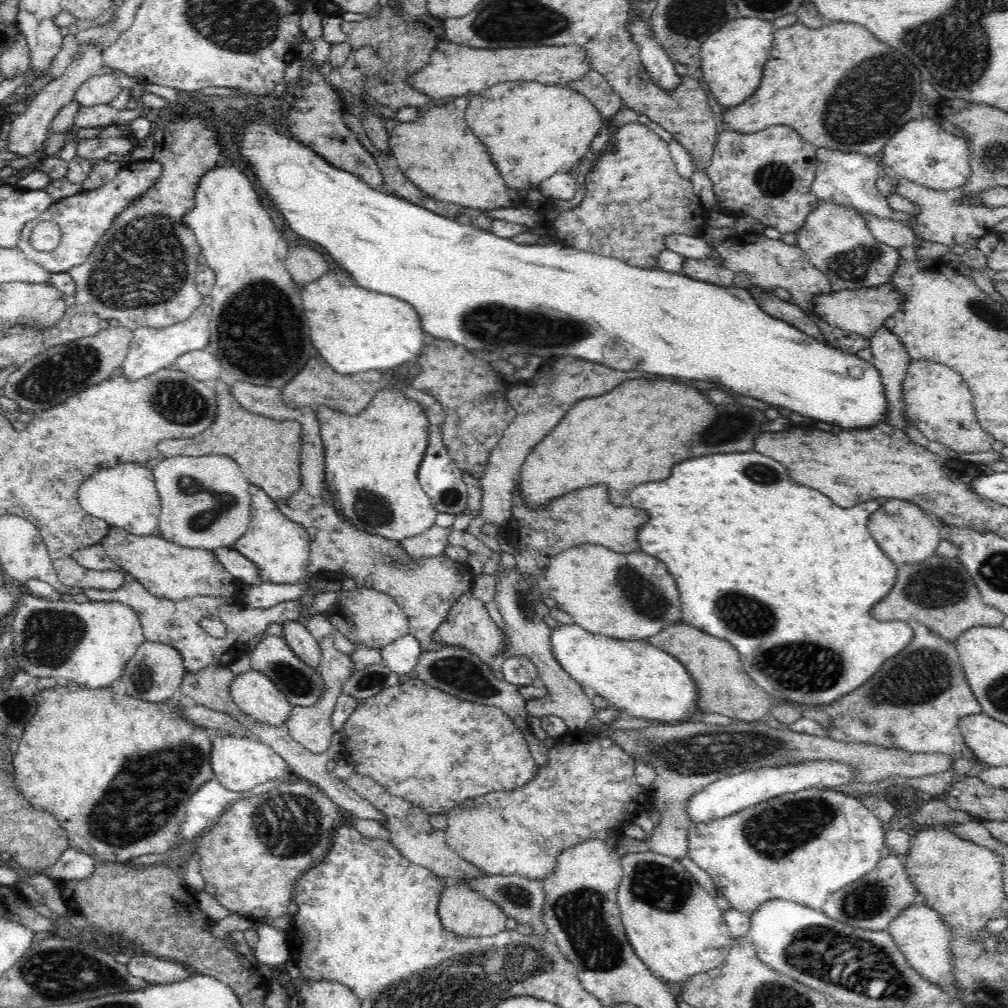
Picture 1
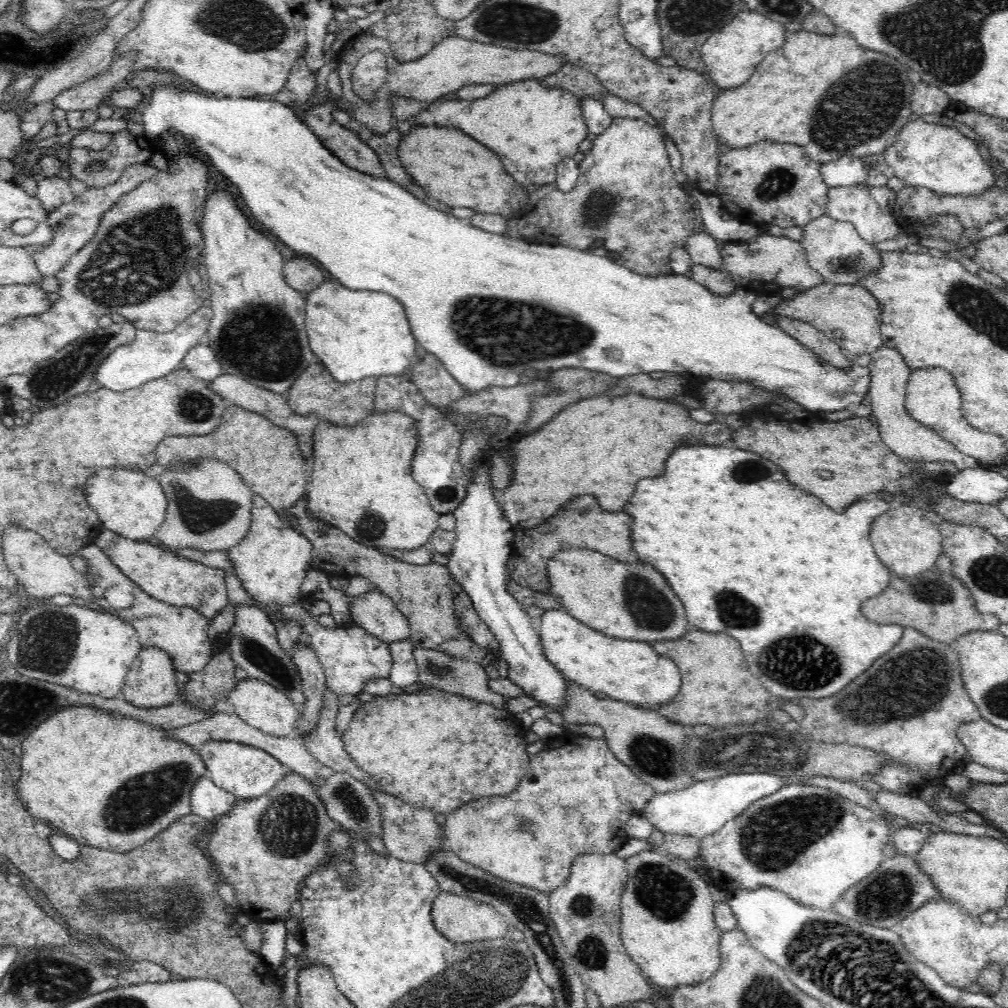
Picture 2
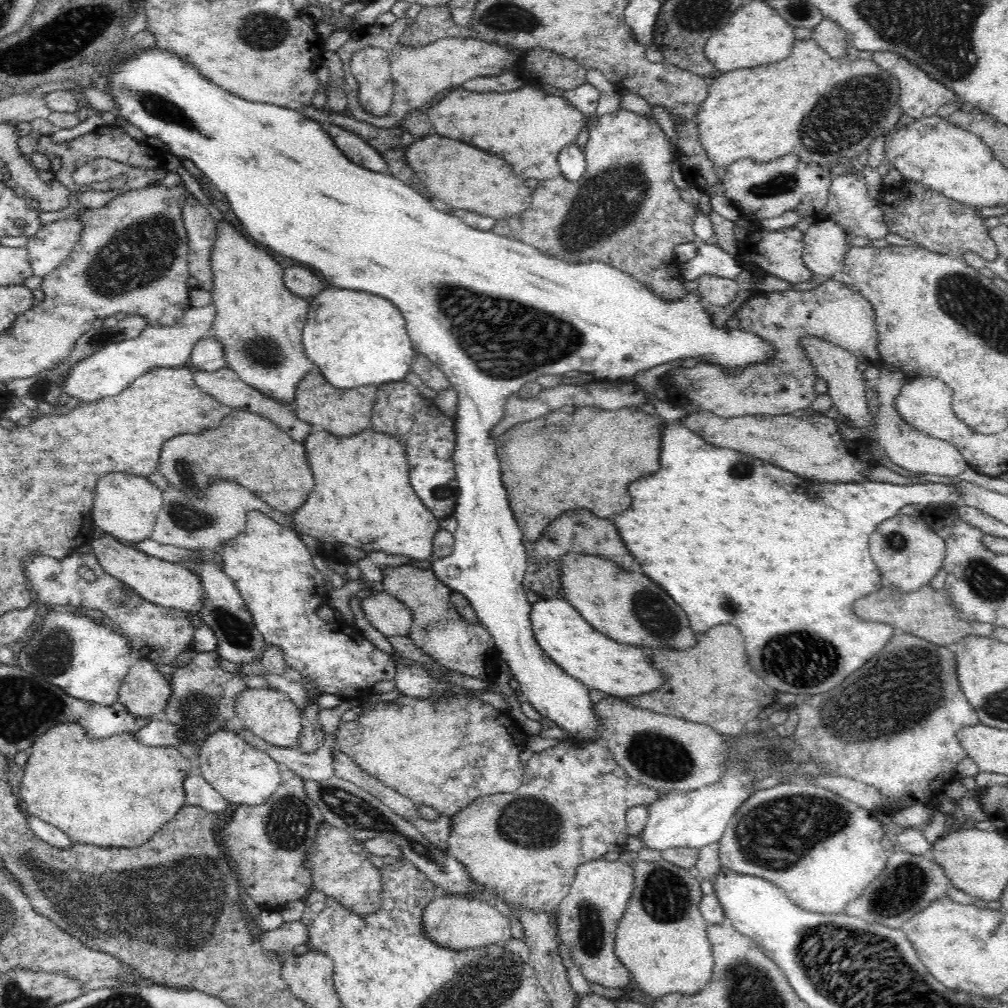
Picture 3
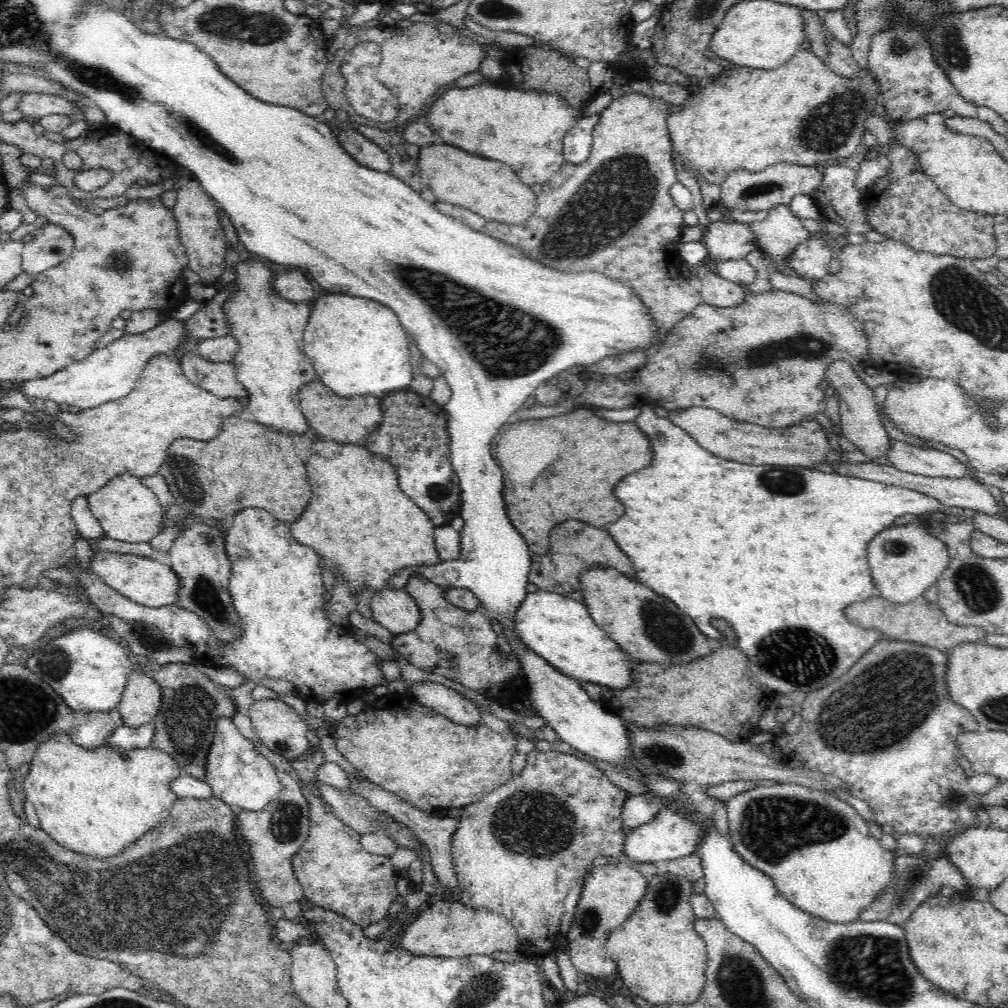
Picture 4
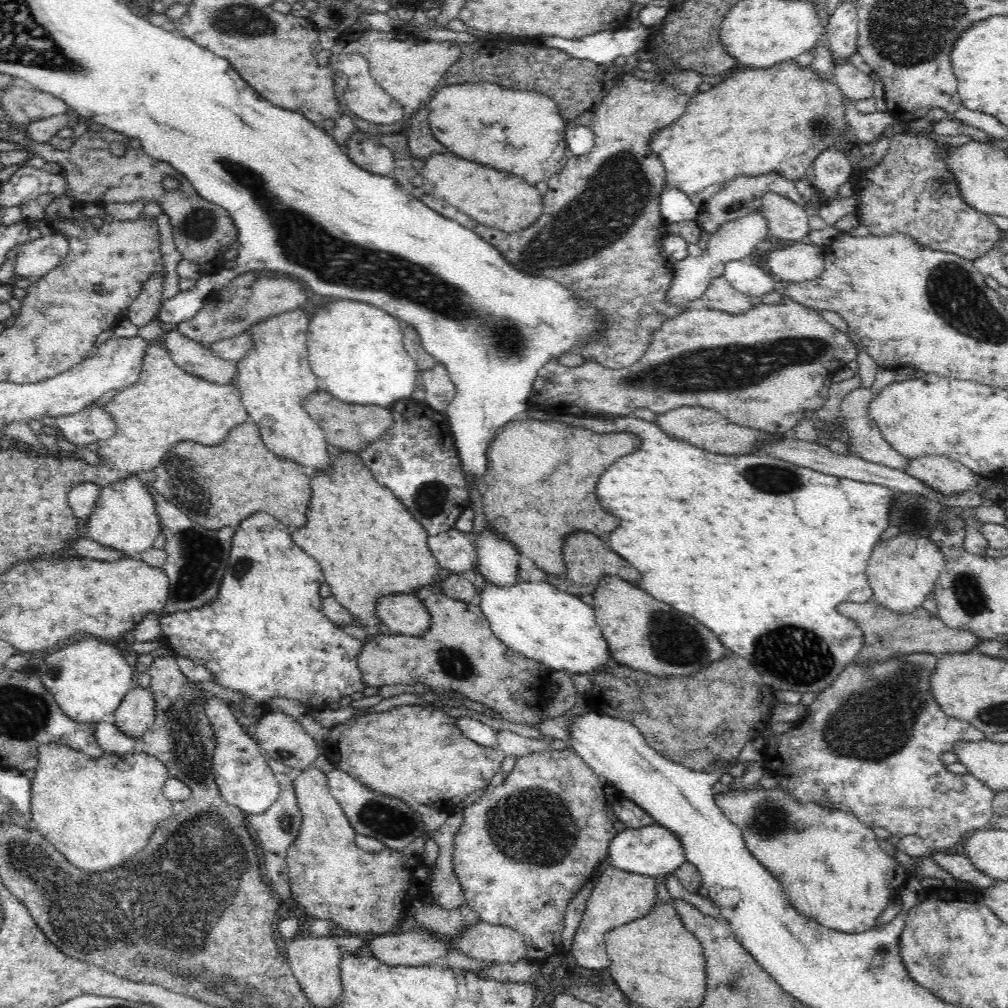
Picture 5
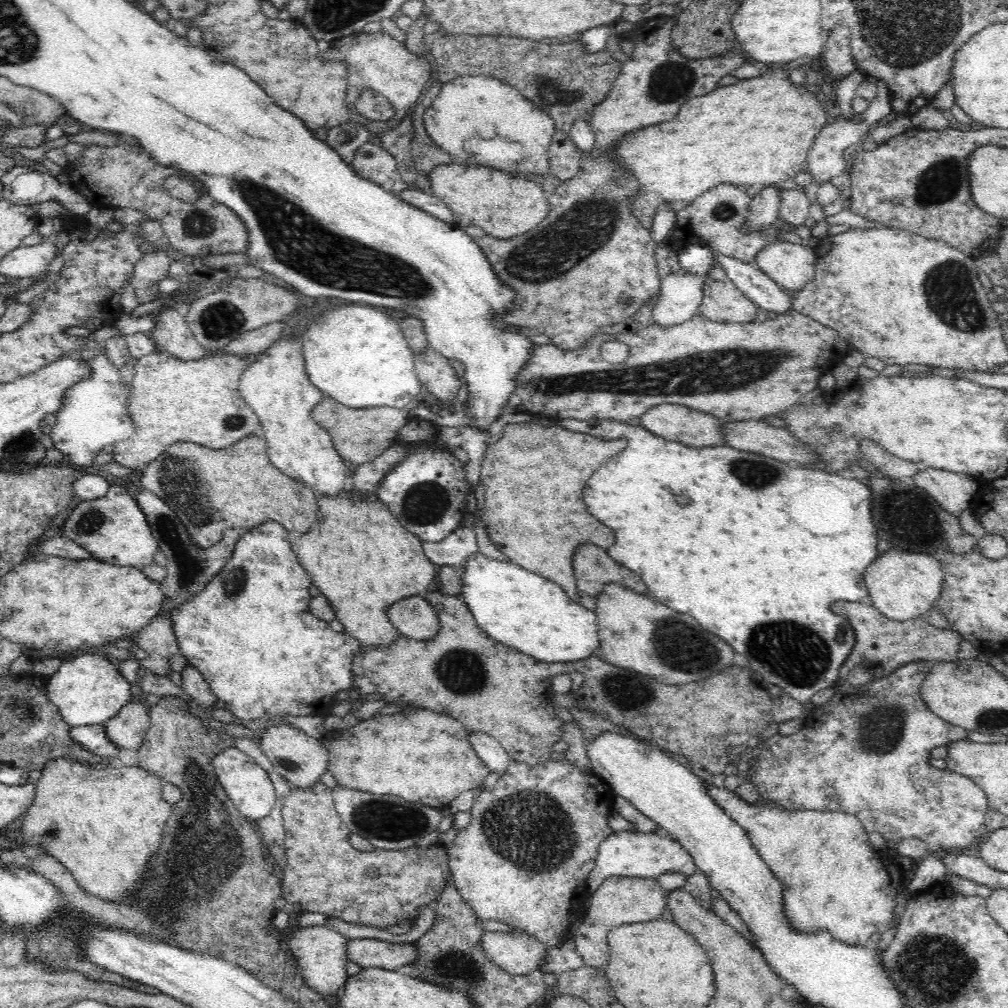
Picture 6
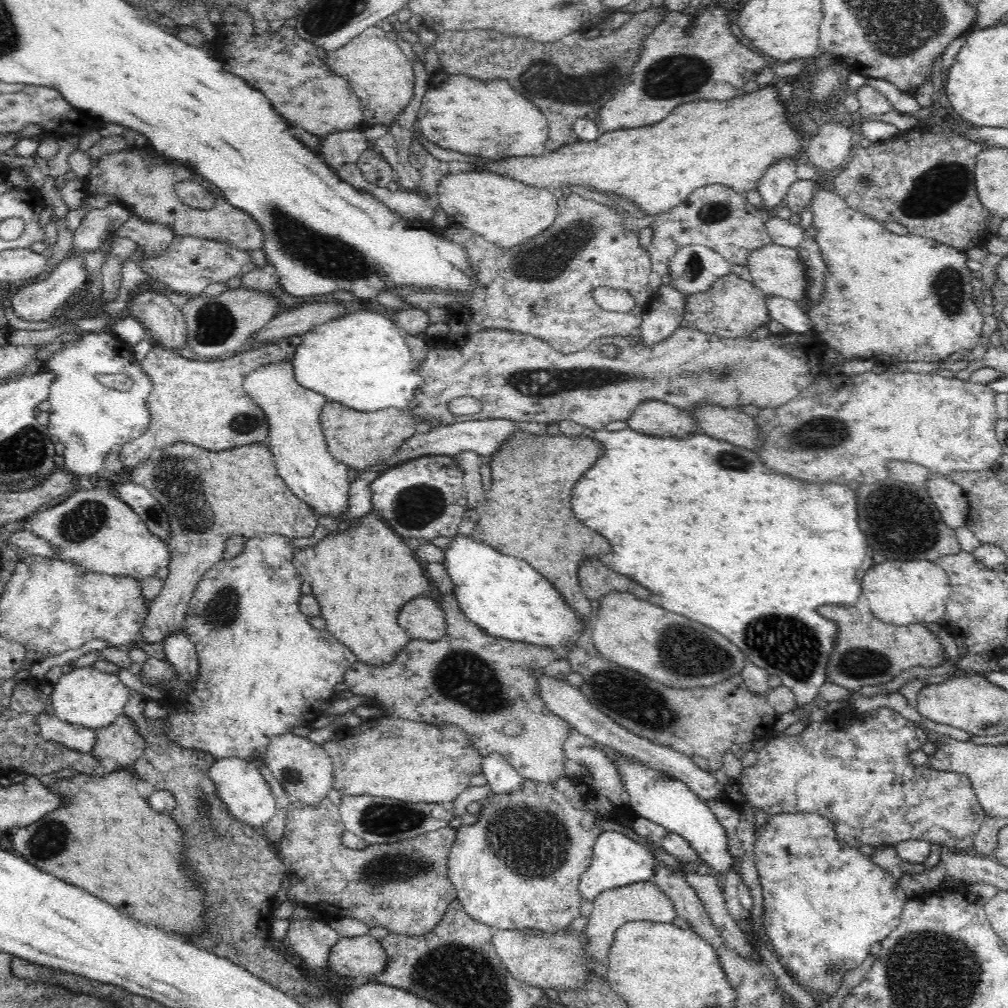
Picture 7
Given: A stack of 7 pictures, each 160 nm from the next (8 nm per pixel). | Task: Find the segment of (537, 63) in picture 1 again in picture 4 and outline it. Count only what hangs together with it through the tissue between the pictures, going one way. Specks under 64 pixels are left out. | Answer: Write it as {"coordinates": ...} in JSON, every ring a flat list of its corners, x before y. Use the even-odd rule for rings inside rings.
{"coordinates":[[424,22,412,24,403,29,396,26,377,25,348,34,342,46,336,50,334,59,328,62,322,78,322,90,330,107,339,110,343,103,344,81,341,74,343,56,358,43,372,41,381,46,381,63,378,66,378,79,386,85,398,99,399,114,394,118,394,126,402,129,407,122,423,113,424,104,432,98,440,86,453,82,456,78,478,70,486,51,481,45,460,35,441,34]]}

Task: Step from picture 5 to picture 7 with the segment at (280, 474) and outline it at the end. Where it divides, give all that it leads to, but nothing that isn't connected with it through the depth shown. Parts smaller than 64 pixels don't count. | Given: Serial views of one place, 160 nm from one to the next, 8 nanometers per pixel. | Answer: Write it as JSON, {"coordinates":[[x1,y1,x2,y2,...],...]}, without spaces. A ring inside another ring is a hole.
{"coordinates":[[188,442,162,447,154,450,144,462,136,465,131,472,131,481,146,487,162,509,168,514,170,534,167,540,171,561,169,575,165,579,160,594,150,603,145,623,141,629,139,641,142,644,163,644,164,638,176,631,182,631,185,626,185,616,190,598,200,582,200,578,214,568,225,554,225,541,232,536,267,537,270,534,281,534,288,538,308,538,316,530,318,515,310,505,306,505,302,498,298,498,276,474,274,458,270,454,270,447,266,444,252,444,238,446,234,450,210,452,202,450]]}

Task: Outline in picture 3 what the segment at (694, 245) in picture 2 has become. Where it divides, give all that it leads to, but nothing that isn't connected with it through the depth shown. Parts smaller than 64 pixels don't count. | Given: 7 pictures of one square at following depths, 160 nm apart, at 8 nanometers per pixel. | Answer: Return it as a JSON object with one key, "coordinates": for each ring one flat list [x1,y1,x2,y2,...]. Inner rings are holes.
{"coordinates":[[713,241,700,244,696,248,696,256,679,265,682,277,688,281,696,281,704,274,733,279,743,271,742,261,736,260]]}

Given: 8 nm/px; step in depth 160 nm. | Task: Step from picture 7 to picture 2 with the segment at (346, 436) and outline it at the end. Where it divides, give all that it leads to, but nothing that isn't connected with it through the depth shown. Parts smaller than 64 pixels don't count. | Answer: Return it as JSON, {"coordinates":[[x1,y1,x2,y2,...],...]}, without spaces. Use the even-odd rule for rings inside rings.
{"coordinates":[[322,363,314,364,308,366,308,370,294,382,286,398,290,409,296,414,314,414,320,420,327,420,338,426,354,426,375,410,377,380,376,377,369,377,357,382,340,383,330,375]]}

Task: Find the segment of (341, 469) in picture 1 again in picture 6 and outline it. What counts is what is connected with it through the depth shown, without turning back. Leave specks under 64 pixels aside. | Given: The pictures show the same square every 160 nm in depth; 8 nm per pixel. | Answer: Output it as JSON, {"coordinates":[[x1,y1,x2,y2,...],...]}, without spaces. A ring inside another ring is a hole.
{"coordinates":[[344,490,338,496,318,496,320,516,317,525,291,544,297,561,309,574,312,584,320,588,320,592,332,604,335,618,342,623,344,632,359,641,364,648,394,643,402,634,389,619,390,606,398,600,426,592,434,582,438,566,426,558,419,537,406,530,376,494,368,499,357,497,356,503,356,495]]}

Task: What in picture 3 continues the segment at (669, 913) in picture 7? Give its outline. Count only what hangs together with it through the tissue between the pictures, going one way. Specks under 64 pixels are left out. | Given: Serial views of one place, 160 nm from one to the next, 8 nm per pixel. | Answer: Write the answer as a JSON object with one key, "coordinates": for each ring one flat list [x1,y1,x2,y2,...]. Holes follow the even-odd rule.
{"coordinates":[[597,859,578,866,571,892,563,898,561,906,556,910,558,922,558,940,562,941,568,948,572,961,581,970,586,981,596,983,606,988,622,989,632,981,629,970,620,962,614,950,615,934,618,924,622,921,623,913,628,907,630,896,635,888,635,871,632,865,625,864,619,860,607,862]]}

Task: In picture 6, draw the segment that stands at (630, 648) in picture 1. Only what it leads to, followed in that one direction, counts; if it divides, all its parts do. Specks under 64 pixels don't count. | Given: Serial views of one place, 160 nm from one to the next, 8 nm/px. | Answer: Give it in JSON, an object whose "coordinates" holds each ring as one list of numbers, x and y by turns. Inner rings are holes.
{"coordinates":[[479,551,459,568,464,597,477,625,494,641,544,662,581,661,598,653,600,638,595,611,574,602,554,581,520,568,515,562,490,558]]}

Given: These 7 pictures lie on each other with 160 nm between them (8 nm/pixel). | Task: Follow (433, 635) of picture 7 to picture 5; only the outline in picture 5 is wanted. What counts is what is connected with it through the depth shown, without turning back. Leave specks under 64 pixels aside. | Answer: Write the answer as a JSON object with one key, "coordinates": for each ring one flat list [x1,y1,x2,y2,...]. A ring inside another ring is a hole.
{"coordinates":[[415,593,388,594,378,600,376,612,388,632,418,636,430,628,430,613]]}

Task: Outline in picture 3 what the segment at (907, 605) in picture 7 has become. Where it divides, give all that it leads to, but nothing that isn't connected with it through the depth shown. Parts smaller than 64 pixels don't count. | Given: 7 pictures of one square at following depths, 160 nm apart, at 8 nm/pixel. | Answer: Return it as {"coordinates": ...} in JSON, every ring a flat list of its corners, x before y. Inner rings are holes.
{"coordinates":[[898,514,878,526,869,538,869,551,885,585,902,593,927,586,940,572,946,558,946,541,938,536,921,516]]}

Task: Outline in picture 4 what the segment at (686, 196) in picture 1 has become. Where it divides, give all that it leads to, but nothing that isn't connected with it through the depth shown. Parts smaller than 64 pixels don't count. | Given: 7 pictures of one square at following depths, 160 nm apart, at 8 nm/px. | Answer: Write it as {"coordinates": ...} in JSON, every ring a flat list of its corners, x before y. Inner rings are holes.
{"coordinates":[[626,92,616,99,612,99,609,106,607,106,601,113,597,120,594,130,592,130,593,144,590,156,582,162,582,164,571,165,564,164,562,170,554,173,549,181,542,184,542,191,537,194,537,206,534,214,522,223,506,224,496,221,488,221,482,228,481,232,485,235,497,238,510,246,516,246,526,256,530,256,536,262,542,262,544,266,568,272,568,274,576,274,576,272,584,272,584,270,600,270,602,274,606,274,608,278,614,278,618,282,626,282,634,294,641,298,643,305,649,310,649,315,657,326,657,336,664,338,667,332,675,325,678,324,685,316,688,316,697,306,703,303,700,293,694,286,688,283,681,274,682,260,678,257,680,237,682,236,682,229,685,227,683,223,684,212,680,210,674,199,670,196,670,186,676,181,676,168,674,167,674,156,672,156,673,148,671,140,669,139,669,130,667,129,667,118,670,114,671,103,664,101,660,97,650,97,638,92]]}

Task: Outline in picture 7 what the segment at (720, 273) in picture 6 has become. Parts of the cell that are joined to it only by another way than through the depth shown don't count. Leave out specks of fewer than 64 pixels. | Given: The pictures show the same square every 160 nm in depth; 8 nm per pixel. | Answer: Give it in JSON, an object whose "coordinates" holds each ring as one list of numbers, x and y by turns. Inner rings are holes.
{"coordinates":[[732,273,718,278,706,292,687,295,685,301,685,311,679,326,695,328,706,334,738,338,748,336,770,322,765,294,751,281]]}

